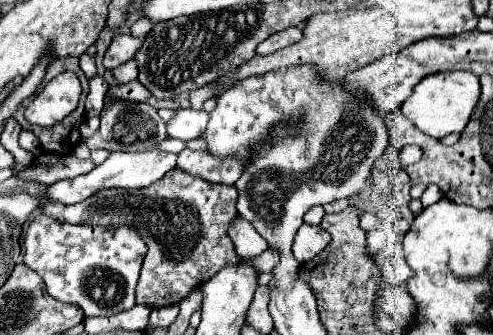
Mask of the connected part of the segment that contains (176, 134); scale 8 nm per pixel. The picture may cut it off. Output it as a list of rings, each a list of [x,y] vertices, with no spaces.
[[[179,108],[175,116],[167,122],[167,138],[177,140],[195,140],[201,136],[201,130],[205,130],[209,122],[209,116],[205,110],[183,110]]]

